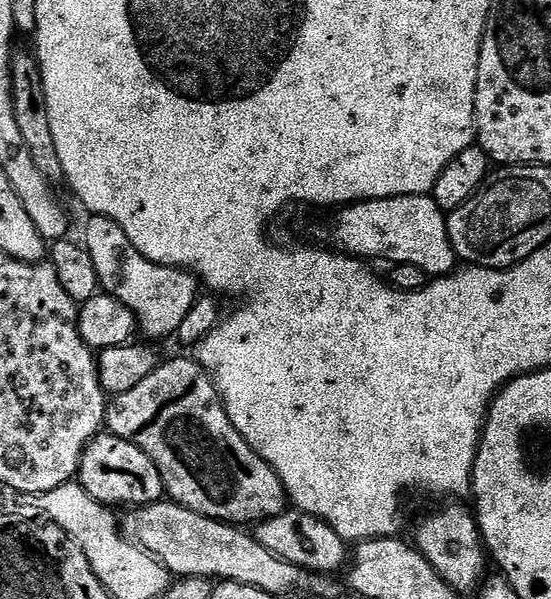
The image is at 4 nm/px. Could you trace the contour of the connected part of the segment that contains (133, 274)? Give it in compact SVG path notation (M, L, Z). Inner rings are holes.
M93 214L84 226L83 245L88 247L90 260L94 260L94 268L98 271L100 289L105 294L114 296L114 300L122 300L130 312L134 312L139 333L148 338L172 338L182 328L182 320L186 312L190 312L198 297L198 279L187 270L179 270L176 266L163 266L157 262L146 260L134 244L130 244L130 236L122 232L122 228L114 221L101 214Z

